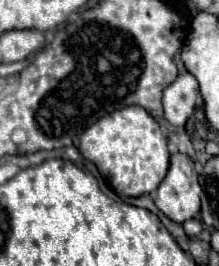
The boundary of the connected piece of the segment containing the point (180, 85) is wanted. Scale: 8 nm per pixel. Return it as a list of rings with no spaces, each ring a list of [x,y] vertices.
[[[181,73],[173,83],[165,87],[163,93],[165,119],[171,125],[183,127],[195,109],[197,97],[199,97],[199,85],[195,77],[189,73]]]

